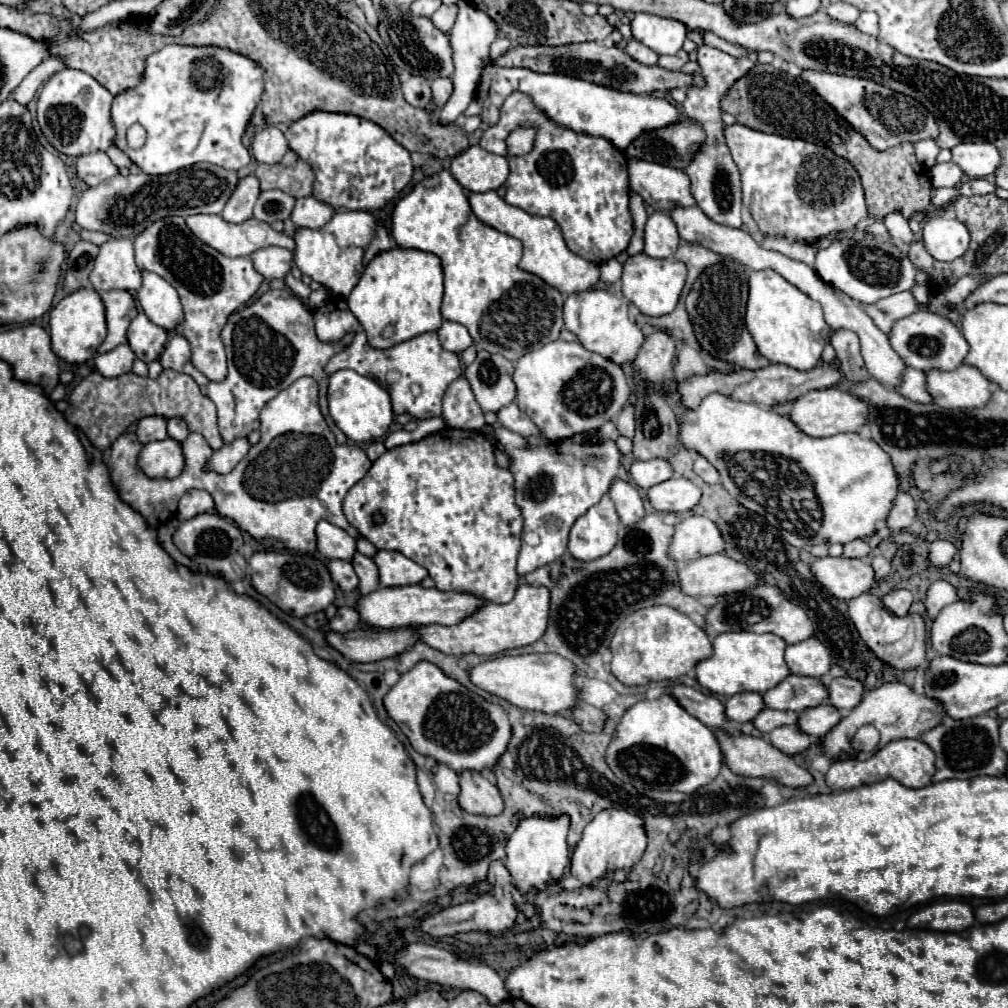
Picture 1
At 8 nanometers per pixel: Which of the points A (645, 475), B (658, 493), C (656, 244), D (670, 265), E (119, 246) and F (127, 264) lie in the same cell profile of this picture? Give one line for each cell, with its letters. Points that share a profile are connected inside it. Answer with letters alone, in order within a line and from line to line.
A
B
C
D
E F

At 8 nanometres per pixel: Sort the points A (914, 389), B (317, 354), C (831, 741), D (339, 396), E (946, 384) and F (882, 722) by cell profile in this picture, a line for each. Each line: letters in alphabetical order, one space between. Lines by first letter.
A
B
C F
D
E

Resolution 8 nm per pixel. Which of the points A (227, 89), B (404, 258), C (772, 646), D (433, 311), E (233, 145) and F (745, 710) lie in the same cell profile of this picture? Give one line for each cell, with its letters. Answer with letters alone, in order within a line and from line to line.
A E
B D
C
F

